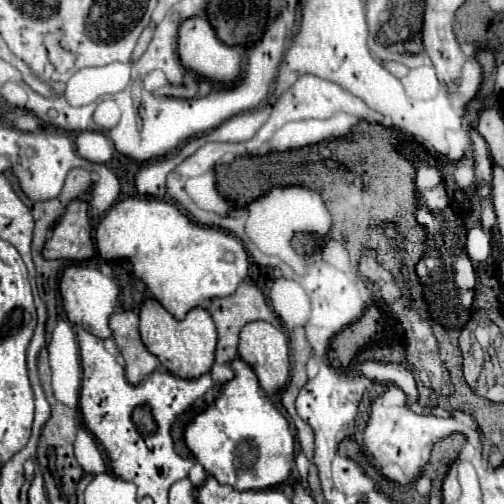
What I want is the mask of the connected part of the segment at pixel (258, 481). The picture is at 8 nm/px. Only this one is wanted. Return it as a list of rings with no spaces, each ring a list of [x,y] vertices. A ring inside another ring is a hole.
[[[239,357],[233,359],[229,367],[233,369],[235,379],[225,381],[221,397],[187,425],[185,443],[205,471],[219,483],[231,485],[237,491],[273,487],[285,481],[291,473],[295,439],[287,419],[263,395],[253,367]]]

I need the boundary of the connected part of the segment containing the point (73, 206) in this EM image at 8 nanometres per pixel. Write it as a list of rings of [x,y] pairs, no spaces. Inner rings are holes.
[[[75,199],[57,221],[51,239],[43,247],[43,257],[61,261],[87,261],[93,255],[95,245],[91,239],[87,203]]]

